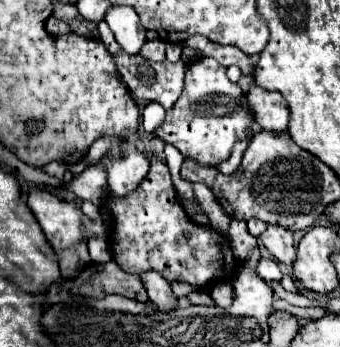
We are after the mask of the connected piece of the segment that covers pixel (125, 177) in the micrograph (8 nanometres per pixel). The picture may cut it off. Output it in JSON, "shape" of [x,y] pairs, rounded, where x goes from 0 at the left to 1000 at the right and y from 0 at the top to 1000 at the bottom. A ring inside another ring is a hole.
{"shape":[[[368,415],[368,450],[356,461],[303,455],[315,484],[321,548],[338,565],[374,565],[409,542],[438,496],[438,461],[391,415]]]}

